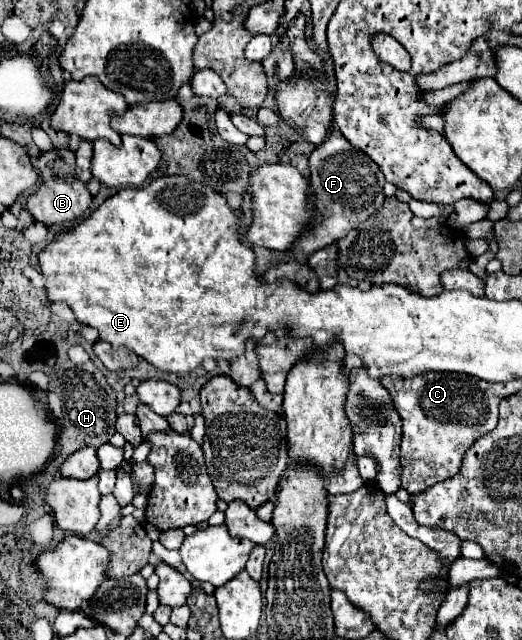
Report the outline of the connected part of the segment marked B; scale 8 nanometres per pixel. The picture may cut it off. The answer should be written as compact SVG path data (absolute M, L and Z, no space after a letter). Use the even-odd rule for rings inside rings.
M54 147L52 151L38 155L36 167L40 175L38 187L26 201L26 207L32 213L32 217L44 225L64 225L64 227L74 225L78 219L82 219L92 203L92 195L88 193L86 185L76 177L74 153L68 147L62 149Z

